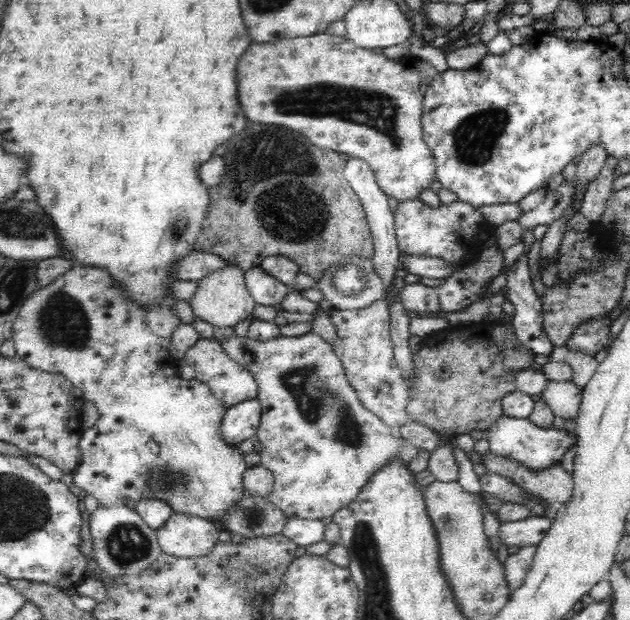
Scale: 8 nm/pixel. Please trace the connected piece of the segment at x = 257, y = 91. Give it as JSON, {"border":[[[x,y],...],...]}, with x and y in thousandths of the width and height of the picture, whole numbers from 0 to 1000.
{"border":[[[510,53],[494,58],[479,58],[463,63],[446,63],[440,68],[410,69],[398,65],[397,76],[387,82],[387,95],[381,95],[381,102],[375,105],[375,140],[378,148],[378,161],[387,184],[390,184],[392,198],[419,198],[425,202],[451,202],[463,211],[476,211],[489,221],[492,231],[498,231],[502,237],[514,237],[514,240],[527,240],[543,250],[552,250],[554,255],[567,255],[583,263],[594,281],[597,297],[602,306],[627,321],[633,329],[637,324],[660,323],[668,324],[667,315],[673,308],[684,305],[686,295],[694,292],[692,287],[692,261],[687,255],[687,244],[675,231],[668,187],[671,179],[673,153],[683,140],[689,124],[697,119],[695,113],[675,97],[668,97],[656,89],[649,89],[638,97],[616,95],[610,87],[595,85],[592,81],[568,76],[559,69],[552,58],[533,58],[519,53]]]}

